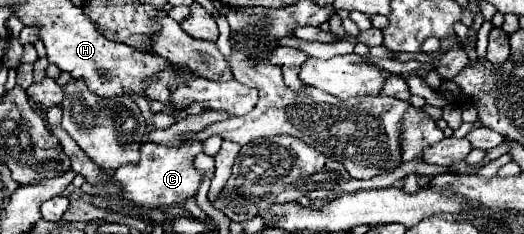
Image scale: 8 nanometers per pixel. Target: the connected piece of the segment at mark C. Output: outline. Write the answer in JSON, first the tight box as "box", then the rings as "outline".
{"box":[104,143,202,209],"outline":[[[202,143],[192,145],[178,145],[178,147],[164,147],[164,145],[144,145],[140,147],[140,159],[138,163],[126,163],[118,167],[112,175],[116,193],[104,195],[104,199],[122,199],[128,203],[134,203],[136,207],[144,209],[160,209],[184,203],[188,197],[192,197],[198,191],[202,173],[194,169],[192,159],[202,151]]]}

